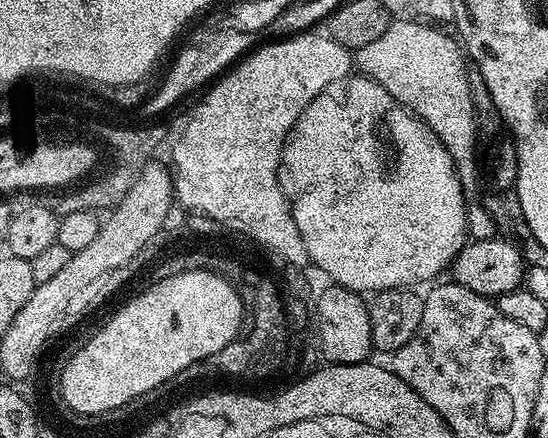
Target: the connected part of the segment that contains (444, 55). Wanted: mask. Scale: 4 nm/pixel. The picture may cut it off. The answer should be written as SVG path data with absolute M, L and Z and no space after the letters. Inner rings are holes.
M392 22L383 39L376 40L364 51L354 51L354 63L359 74L382 85L390 97L418 116L436 134L438 141L446 145L460 174L460 182L471 185L478 166L477 136L472 132L472 121L478 116L478 109L472 104L474 87L468 84L469 68L460 63L452 43L424 28L399 26Z

